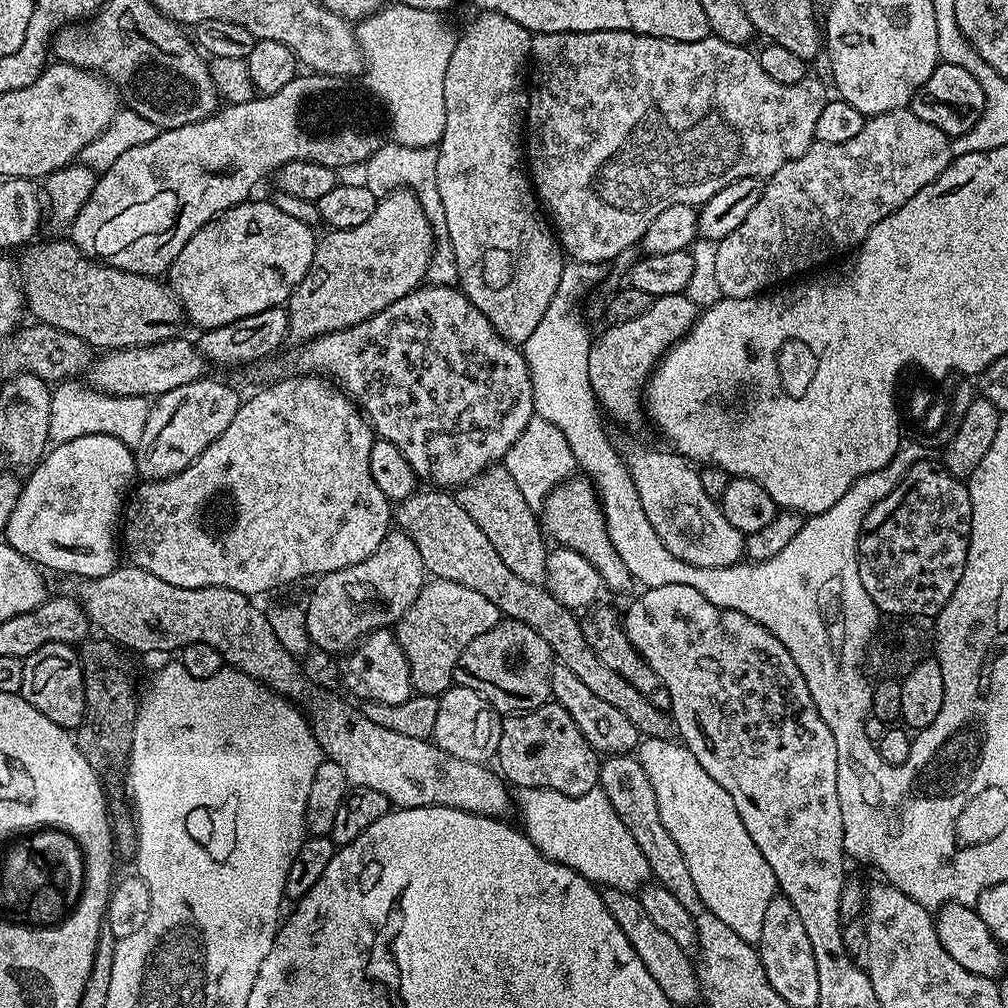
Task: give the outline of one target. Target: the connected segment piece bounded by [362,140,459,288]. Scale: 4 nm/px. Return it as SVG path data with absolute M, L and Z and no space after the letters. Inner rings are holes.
M396 141L381 143L374 154L365 161L362 171L362 182L378 200L397 188L407 188L418 198L426 220L431 224L433 245L430 264L427 266L425 281L428 284L455 287L459 280L458 262L455 257L453 243L450 242L446 223L446 210L443 209L442 198L438 195L437 147L404 147Z

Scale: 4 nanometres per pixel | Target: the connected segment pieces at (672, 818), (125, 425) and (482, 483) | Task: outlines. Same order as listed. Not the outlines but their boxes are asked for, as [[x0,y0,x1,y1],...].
[[638,738,778,946],[49,382,150,446],[455,466,550,585]]

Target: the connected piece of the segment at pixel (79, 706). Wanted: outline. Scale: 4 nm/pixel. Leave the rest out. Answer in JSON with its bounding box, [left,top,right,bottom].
[19,644,86,730]

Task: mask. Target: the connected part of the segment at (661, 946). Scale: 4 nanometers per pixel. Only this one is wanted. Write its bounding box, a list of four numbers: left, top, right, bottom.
[602,888,702,1006]

